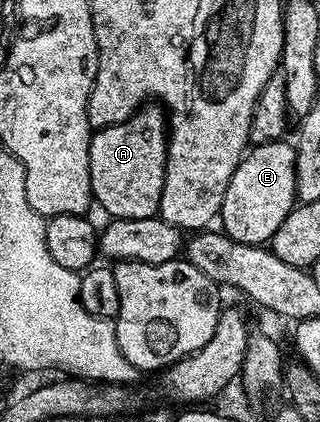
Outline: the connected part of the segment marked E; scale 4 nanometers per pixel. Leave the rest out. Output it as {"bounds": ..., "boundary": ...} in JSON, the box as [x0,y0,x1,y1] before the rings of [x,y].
{"bounds":[219,138,298,245],"boundary":[[[284,138],[270,143],[259,143],[248,148],[247,154],[235,169],[227,185],[219,216],[220,230],[240,243],[265,245],[272,240],[275,229],[283,225],[287,213],[298,202],[295,189],[297,148]]]}

